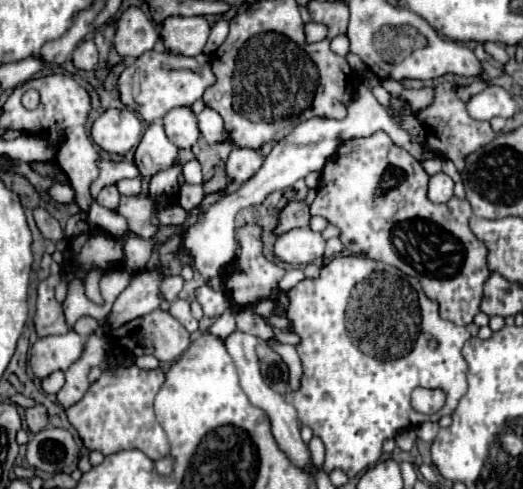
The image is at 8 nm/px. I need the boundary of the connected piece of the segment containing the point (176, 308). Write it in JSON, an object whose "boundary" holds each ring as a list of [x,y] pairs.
{"boundary":[[[183,299],[173,301],[169,313],[171,313],[189,333],[197,331],[197,319],[195,319],[195,317],[191,315],[191,311],[189,311],[189,301],[183,301]]]}

